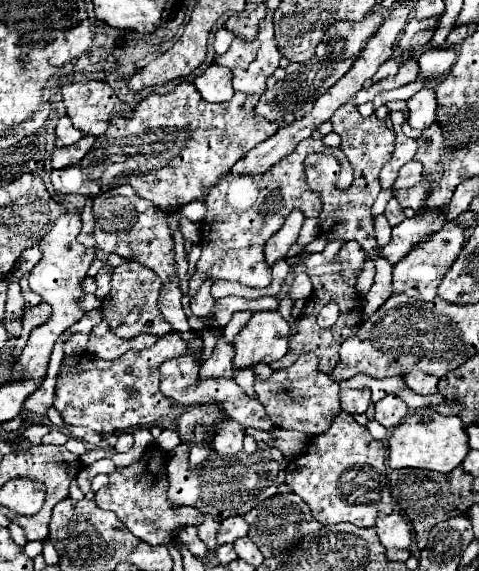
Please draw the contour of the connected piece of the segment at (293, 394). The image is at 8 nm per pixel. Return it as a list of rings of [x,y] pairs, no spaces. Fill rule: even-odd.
[[[303,353],[299,359],[287,367],[273,371],[269,379],[255,379],[255,391],[267,417],[275,427],[295,429],[309,435],[321,435],[329,429],[333,417],[341,411],[339,405],[339,385],[319,369],[317,357],[313,353]]]

